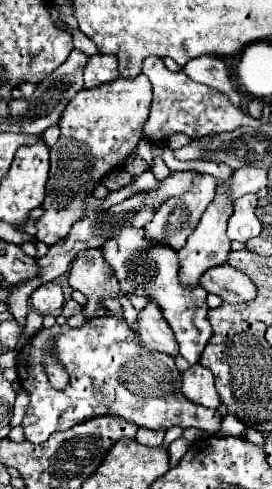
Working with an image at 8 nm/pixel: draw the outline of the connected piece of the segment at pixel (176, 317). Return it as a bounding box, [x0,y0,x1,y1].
[101,227,211,365]

